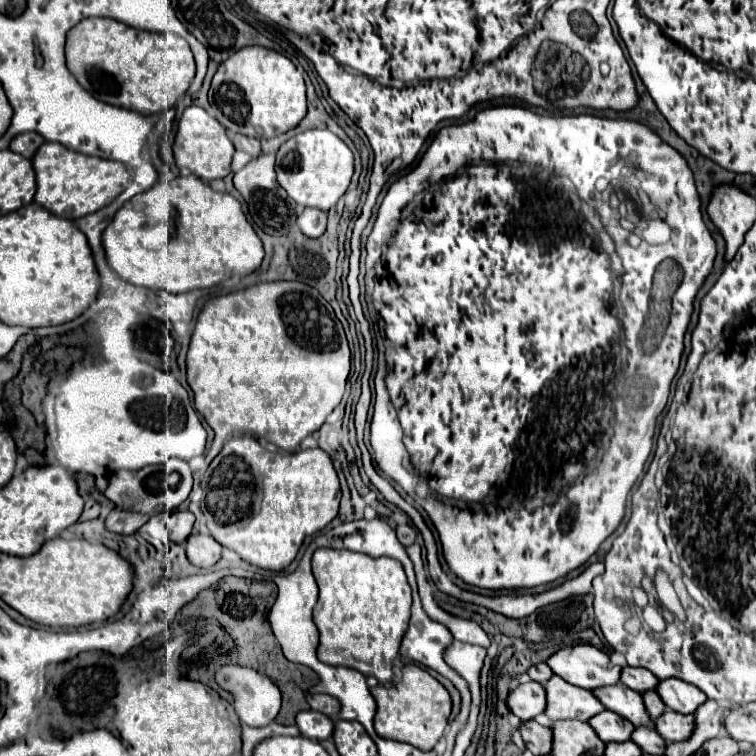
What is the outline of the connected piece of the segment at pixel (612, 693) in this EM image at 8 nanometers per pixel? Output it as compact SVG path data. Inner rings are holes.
M615 684L615 686L607 686L607 688L595 688L591 690L595 692L595 698L611 712L627 718L631 724L641 726L641 724L651 724L653 720L647 716L641 694L627 688L625 684Z

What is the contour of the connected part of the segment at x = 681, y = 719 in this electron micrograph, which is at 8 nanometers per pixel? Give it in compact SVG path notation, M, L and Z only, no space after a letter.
M665 710L663 716L655 718L655 732L659 732L659 736L663 736L663 740L667 742L675 742L675 740L685 740L689 738L693 730L693 716L685 716L679 712L671 712Z

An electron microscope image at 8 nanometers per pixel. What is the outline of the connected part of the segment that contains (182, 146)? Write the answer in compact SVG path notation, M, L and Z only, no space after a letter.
M187 106L179 120L179 126L177 126L173 152L175 152L175 164L179 170L187 168L191 174L209 182L213 178L225 178L229 174L233 144L227 138L225 128L213 116L209 116L199 106Z

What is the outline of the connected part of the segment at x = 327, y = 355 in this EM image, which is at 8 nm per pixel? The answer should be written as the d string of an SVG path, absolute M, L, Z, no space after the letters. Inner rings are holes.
M259 282L259 284L253 284L245 290L237 290L237 292L213 298L203 306L203 310L197 316L197 324L195 324L195 330L193 330L193 336L191 336L191 344L189 344L185 362L187 362L187 382L189 382L193 396L195 396L195 410L213 428L213 432L215 432L213 448L215 450L223 444L225 436L229 436L233 432L253 432L255 436L265 438L267 442L273 442L277 448L293 452L299 446L299 442L305 436L309 436L311 432L319 430L321 424L325 422L325 418L333 412L333 408L339 406L343 392L345 392L347 376L349 376L349 370L351 370L351 352L349 352L349 346L347 346L343 326L335 318L331 304L319 292L315 292L315 288L311 288L303 282Z

